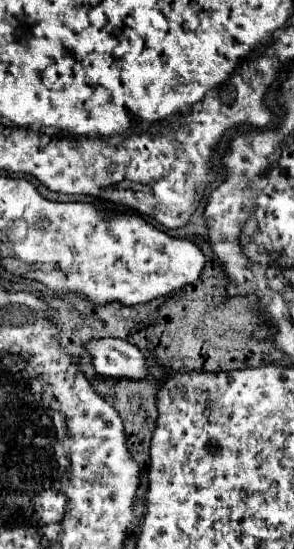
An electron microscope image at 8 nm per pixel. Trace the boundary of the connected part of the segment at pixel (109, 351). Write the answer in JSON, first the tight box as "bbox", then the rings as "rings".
{"bbox":[83,339,147,379],"rings":[[[93,339],[83,343],[91,357],[91,365],[103,377],[141,379],[147,375],[147,363],[141,351],[121,339]]]}

